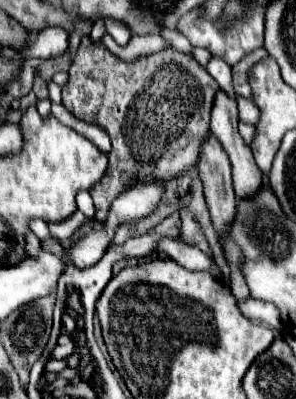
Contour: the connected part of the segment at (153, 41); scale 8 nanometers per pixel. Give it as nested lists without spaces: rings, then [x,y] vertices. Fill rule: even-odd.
[[[159,34],[133,36],[126,46],[116,45],[116,41],[114,41],[110,35],[106,35],[106,37],[102,37],[102,43],[104,43],[114,55],[125,61],[132,61],[141,56],[163,50],[169,46],[169,43]]]

